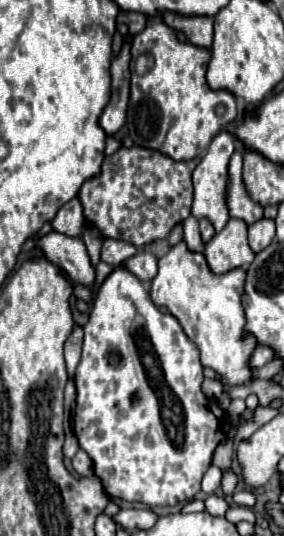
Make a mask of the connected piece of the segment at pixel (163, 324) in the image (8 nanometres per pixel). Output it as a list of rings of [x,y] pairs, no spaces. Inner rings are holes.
[[[117,265],[99,287],[83,331],[83,355],[75,371],[75,435],[81,449],[93,459],[95,475],[113,499],[141,501],[151,507],[189,501],[201,491],[201,477],[211,465],[213,451],[227,439],[231,427],[225,419],[227,413],[201,391],[199,351],[191,345],[179,321],[171,313],[161,313],[147,297],[145,285],[123,265]]]

